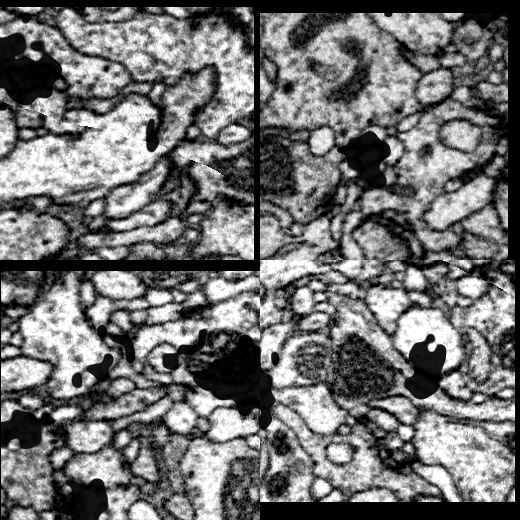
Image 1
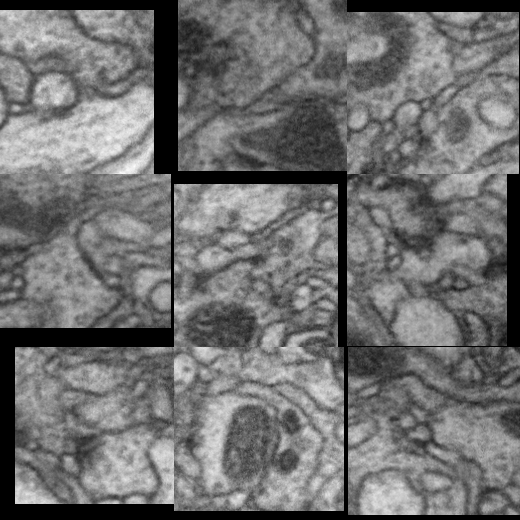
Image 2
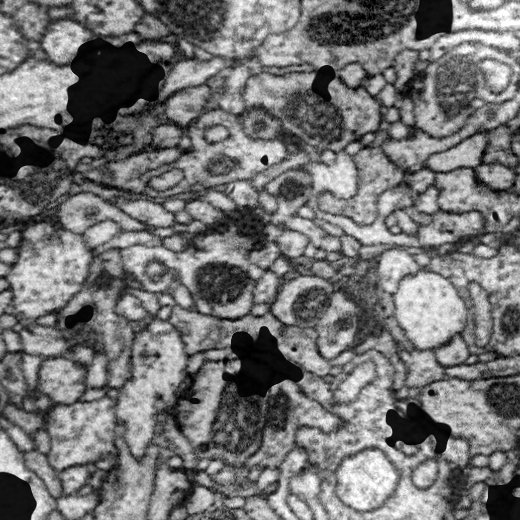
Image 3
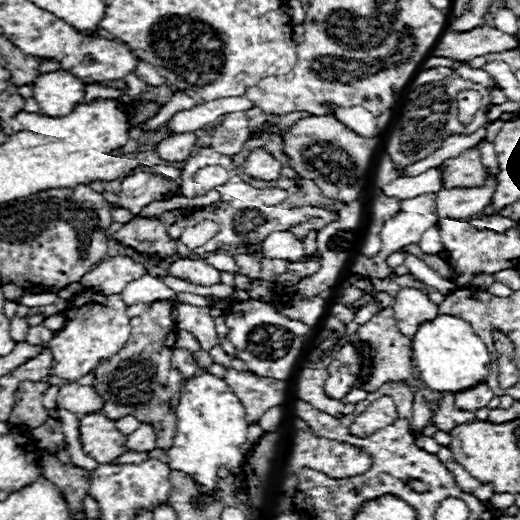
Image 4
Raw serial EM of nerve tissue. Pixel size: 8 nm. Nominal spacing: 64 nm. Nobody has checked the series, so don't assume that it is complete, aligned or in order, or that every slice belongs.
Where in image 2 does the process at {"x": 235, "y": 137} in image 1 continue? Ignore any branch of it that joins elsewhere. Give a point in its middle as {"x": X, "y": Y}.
{"x": 262, "y": 107}

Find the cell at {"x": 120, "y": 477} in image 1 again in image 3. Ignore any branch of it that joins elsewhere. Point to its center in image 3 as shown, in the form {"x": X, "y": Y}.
{"x": 60, "y": 380}

